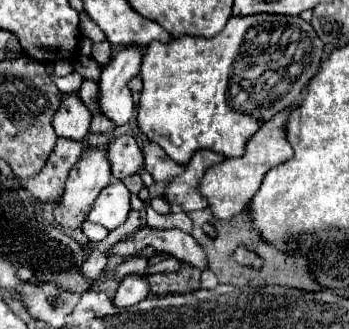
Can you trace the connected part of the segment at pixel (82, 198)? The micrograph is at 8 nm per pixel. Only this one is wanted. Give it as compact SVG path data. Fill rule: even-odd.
M85 150L83 156L79 158L79 162L71 168L65 190L61 200L55 204L53 208L53 218L57 224L61 224L67 230L81 230L83 222L87 220L87 214L91 212L91 206L95 202L95 198L99 196L99 192L111 184L111 166L107 162L107 154L105 150Z

